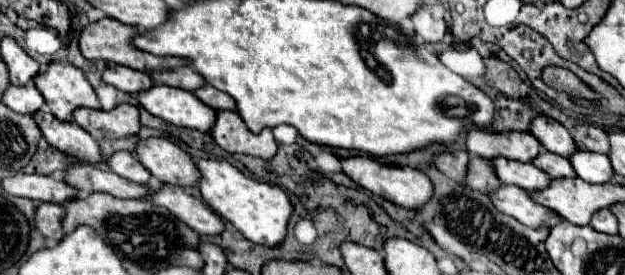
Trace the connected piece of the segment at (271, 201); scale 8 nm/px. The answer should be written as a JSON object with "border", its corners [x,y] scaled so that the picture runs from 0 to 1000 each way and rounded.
{"border":[[[320,578],[317,615],[323,629],[323,651],[317,673],[320,702],[342,775],[368,804],[403,884],[416,884],[432,905],[448,898],[454,884],[458,825],[461,825],[470,753],[451,680],[400,651],[365,585]]]}

